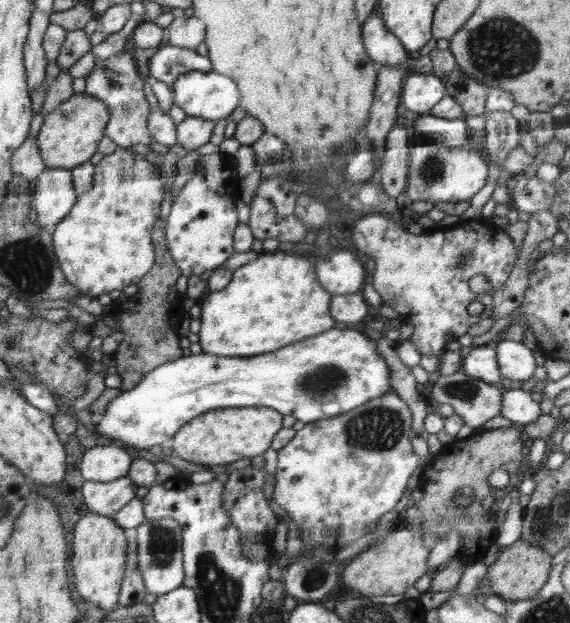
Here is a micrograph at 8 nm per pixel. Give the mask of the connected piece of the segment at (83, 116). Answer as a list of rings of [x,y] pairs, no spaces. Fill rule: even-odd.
[[[85,92],[73,94],[68,100],[61,102],[48,113],[48,116],[45,116],[44,123],[36,136],[45,166],[71,169],[90,160],[96,154],[96,144],[100,142],[109,119],[110,111],[106,103]]]

